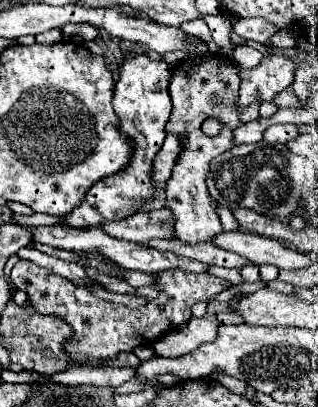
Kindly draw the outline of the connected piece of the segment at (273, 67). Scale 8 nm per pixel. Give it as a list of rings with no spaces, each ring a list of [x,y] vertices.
[[[265,56],[257,68],[247,70],[241,68],[239,64],[235,64],[239,70],[239,78],[241,78],[241,88],[239,88],[239,104],[251,104],[255,100],[259,102],[271,102],[275,98],[277,92],[289,88],[293,84],[293,72],[295,72],[295,62],[291,58],[285,56]]]

